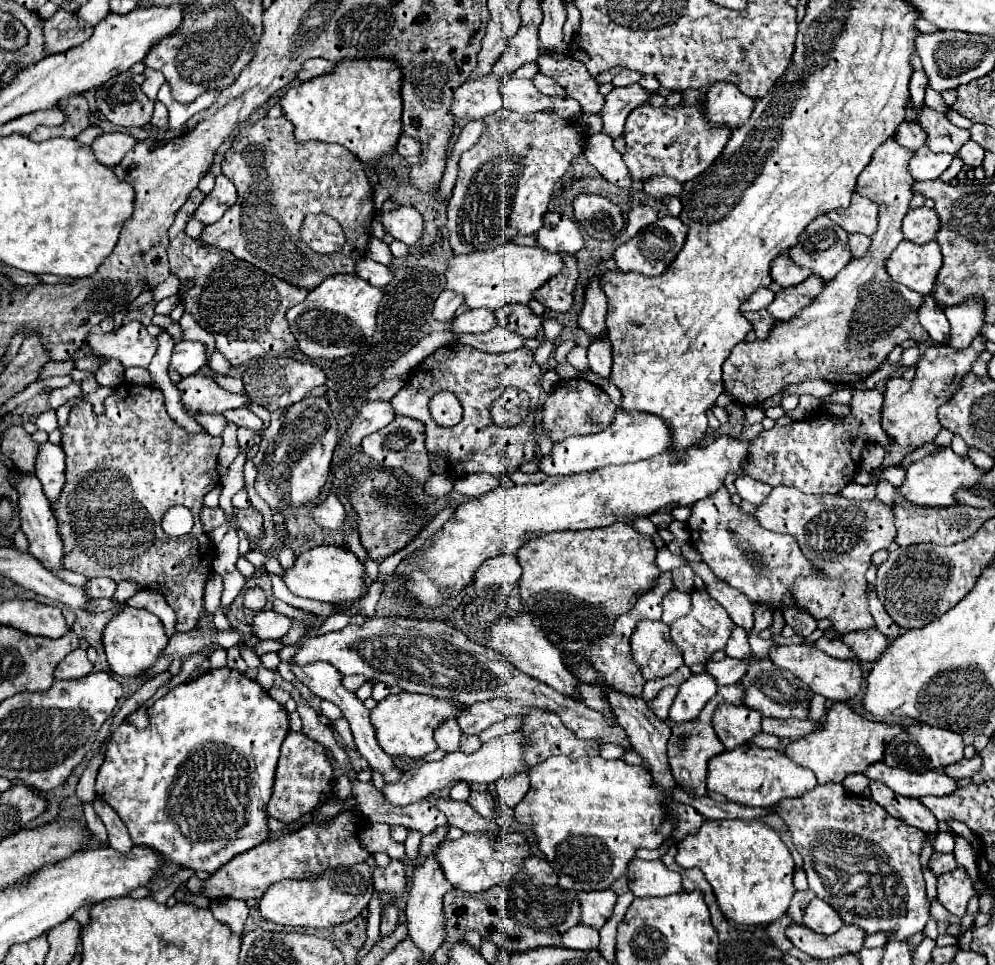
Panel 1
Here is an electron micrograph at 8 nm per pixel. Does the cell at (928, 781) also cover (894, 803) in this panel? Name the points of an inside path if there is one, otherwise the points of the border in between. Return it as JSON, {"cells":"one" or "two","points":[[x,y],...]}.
{"cells":"two","points":[[871,781],[880,781],[880,783],[886,784],[889,788],[891,788],[893,792],[896,792],[901,796],[908,796],[911,798],[920,799]]}

